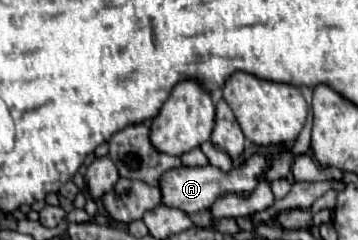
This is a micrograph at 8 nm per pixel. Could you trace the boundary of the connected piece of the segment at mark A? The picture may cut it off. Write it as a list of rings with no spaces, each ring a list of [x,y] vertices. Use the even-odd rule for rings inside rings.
[[[252,154],[246,162],[242,162],[238,168],[234,166],[232,170],[224,172],[216,166],[196,166],[196,168],[190,168],[190,166],[180,166],[180,168],[174,168],[174,170],[168,170],[164,176],[162,176],[162,182],[160,182],[160,188],[162,188],[162,202],[170,208],[180,208],[184,210],[186,214],[194,214],[194,212],[200,212],[200,210],[208,210],[218,198],[222,196],[228,196],[228,194],[234,194],[238,198],[250,198],[256,190],[256,186],[264,180],[266,172],[270,170],[274,162],[274,156],[272,154]]]

